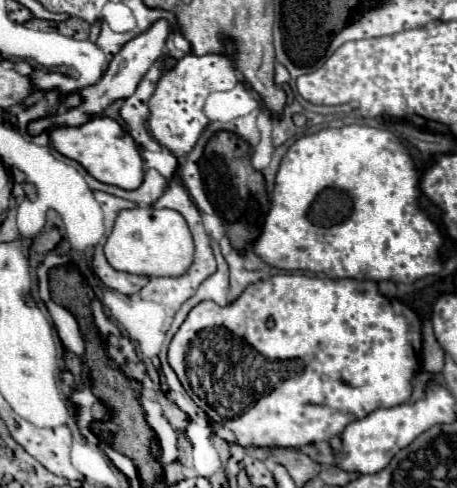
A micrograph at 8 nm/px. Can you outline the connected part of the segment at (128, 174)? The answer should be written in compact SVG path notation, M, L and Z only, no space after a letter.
M96 116L90 122L76 128L54 128L50 130L50 146L62 156L76 160L86 168L98 182L112 184L124 190L136 190L144 180L144 160L134 138L120 128L120 124L106 116Z

